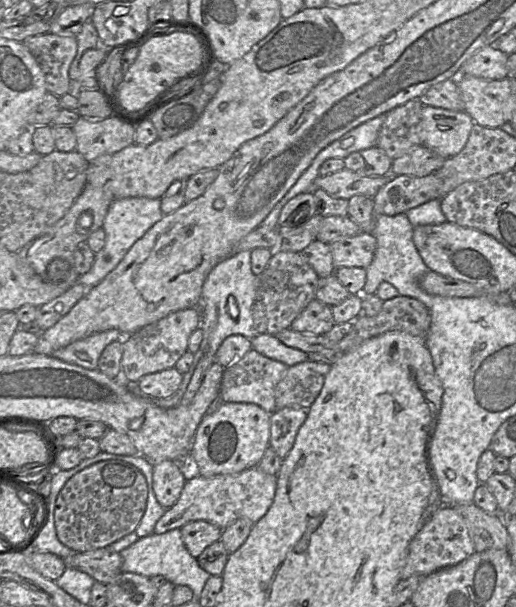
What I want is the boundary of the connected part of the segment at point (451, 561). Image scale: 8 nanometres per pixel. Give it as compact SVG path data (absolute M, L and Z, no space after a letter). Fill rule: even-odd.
M451 505L438 507L411 540L401 579L413 575L427 576L439 569L456 565L475 552L468 528L462 516Z

